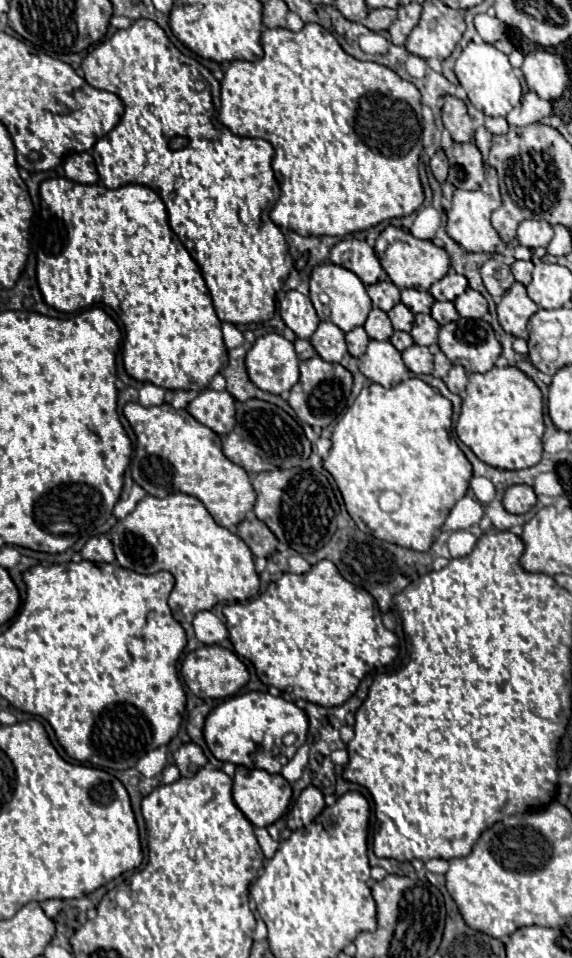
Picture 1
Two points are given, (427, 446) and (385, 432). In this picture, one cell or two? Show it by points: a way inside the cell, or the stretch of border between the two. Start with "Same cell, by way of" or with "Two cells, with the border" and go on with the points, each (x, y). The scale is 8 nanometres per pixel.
Same cell, by way of (408, 435)

